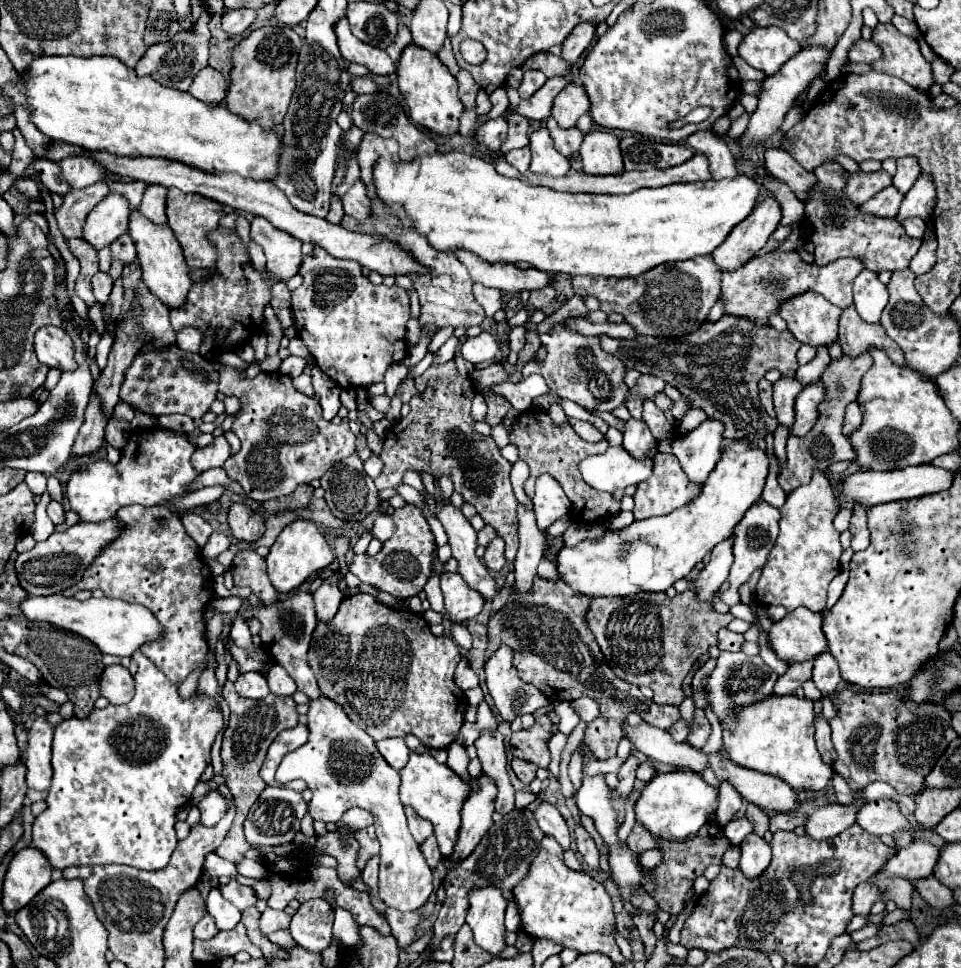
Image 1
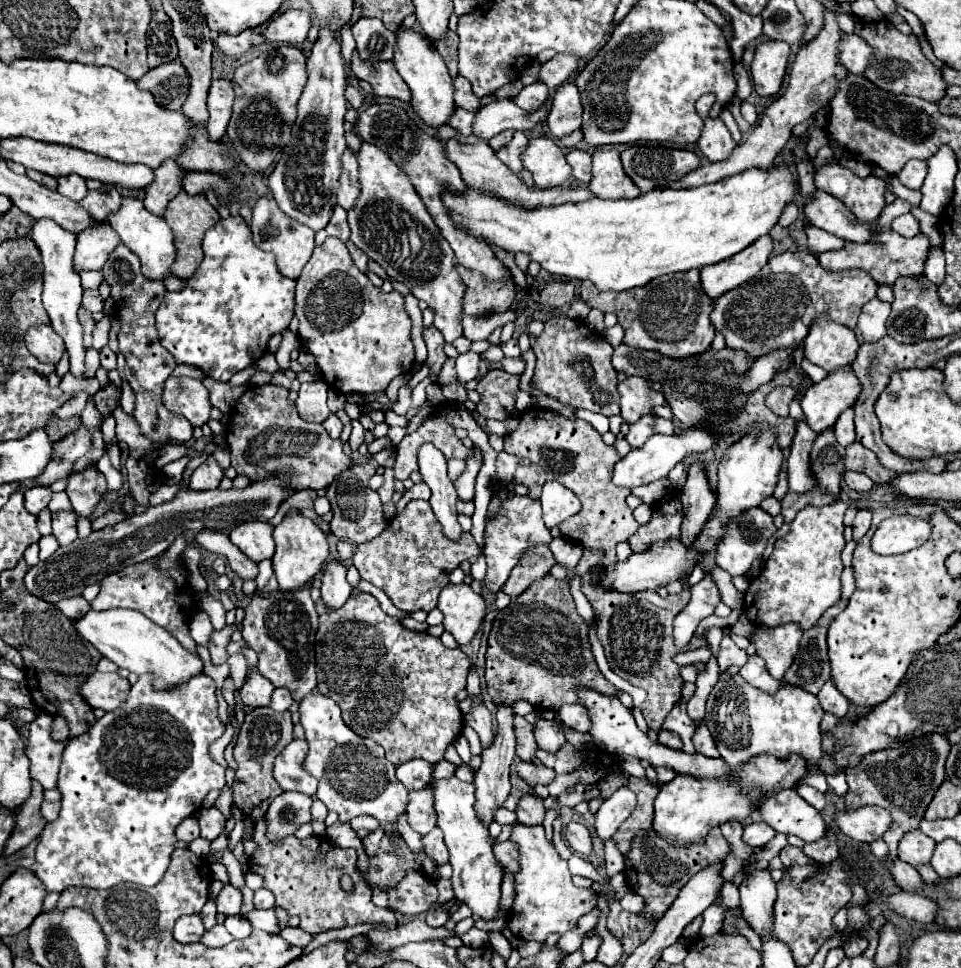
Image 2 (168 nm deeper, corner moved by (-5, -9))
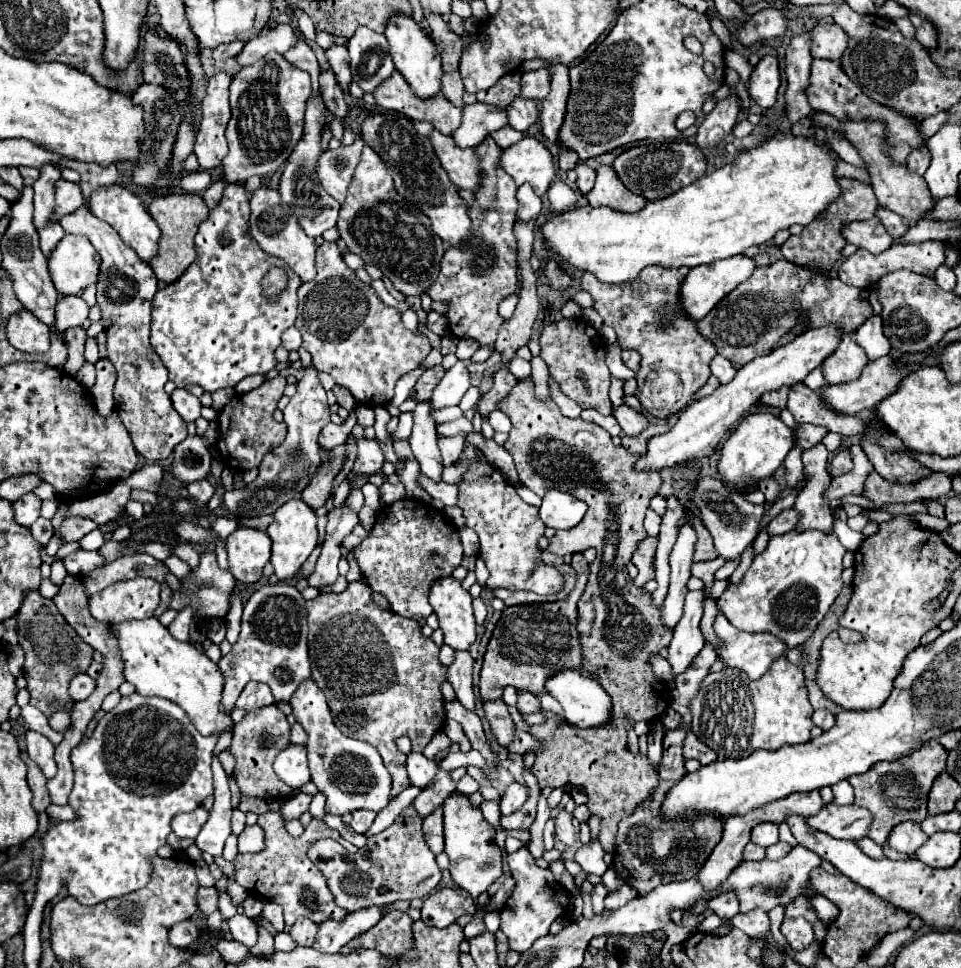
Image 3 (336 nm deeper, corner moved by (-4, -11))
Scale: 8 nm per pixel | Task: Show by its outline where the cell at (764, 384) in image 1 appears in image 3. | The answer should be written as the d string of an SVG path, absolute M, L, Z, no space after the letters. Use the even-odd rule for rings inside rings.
M782 386L780 390L772 390L772 392L766 392L760 402L774 408L774 410L784 410L784 402L788 400L788 390L790 386Z

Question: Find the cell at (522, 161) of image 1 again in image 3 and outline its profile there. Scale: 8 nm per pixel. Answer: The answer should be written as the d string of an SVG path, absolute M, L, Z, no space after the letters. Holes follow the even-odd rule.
M524 184L518 188L518 214L516 214L516 220L520 218L522 222L528 222L528 220L534 220L538 214L540 214L540 208L542 208L542 202L540 202L540 196L534 194L534 190Z

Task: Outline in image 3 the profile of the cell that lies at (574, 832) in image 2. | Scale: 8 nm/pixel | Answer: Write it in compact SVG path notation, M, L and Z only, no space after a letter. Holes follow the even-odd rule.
M564 808L556 814L556 836L566 846L574 846L574 842L576 842L576 828L574 828L572 814L568 814Z

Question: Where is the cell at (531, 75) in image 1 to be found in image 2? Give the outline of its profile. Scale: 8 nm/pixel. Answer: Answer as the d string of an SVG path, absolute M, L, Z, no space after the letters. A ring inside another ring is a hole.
M535 82L535 84L525 86L525 88L517 94L517 98L513 98L513 102L515 102L519 108L531 112L531 110L539 108L539 104L543 104L543 102L547 100L547 96L549 96L549 88L545 88L543 82Z

